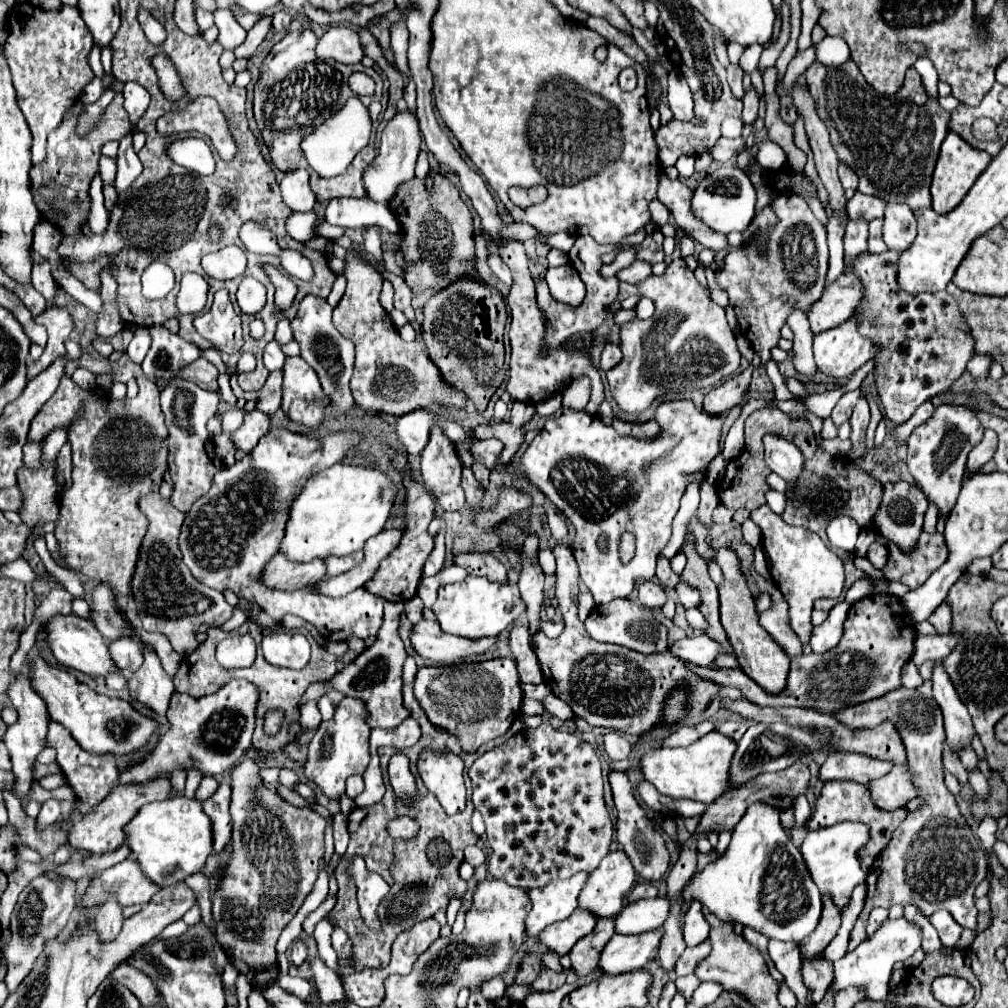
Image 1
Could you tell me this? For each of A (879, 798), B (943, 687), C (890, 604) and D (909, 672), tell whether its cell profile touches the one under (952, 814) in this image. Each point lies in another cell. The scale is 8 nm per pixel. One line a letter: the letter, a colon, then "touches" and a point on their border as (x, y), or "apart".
A: touches (912, 780)
B: touches (939, 707)
C: touches (866, 701)
D: touches (912, 688)

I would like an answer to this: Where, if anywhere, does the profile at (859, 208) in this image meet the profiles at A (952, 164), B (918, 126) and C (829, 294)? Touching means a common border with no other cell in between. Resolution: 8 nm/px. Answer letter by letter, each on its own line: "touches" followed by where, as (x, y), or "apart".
A: apart
B: touches (871, 194)
C: apart

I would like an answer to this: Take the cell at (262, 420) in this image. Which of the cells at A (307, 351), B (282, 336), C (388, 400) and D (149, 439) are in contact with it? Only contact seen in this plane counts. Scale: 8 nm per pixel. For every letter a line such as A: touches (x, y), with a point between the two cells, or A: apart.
A: apart
B: apart
C: apart
D: apart

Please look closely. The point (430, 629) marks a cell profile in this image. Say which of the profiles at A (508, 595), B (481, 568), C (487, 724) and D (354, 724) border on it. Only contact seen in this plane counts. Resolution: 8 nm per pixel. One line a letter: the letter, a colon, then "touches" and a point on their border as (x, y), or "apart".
A: touches (462, 636)
B: apart
C: touches (453, 662)
D: apart

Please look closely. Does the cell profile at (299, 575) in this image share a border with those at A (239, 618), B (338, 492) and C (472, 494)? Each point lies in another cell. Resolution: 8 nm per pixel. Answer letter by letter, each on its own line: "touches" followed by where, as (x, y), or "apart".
A: apart
B: touches (299, 562)
C: apart

